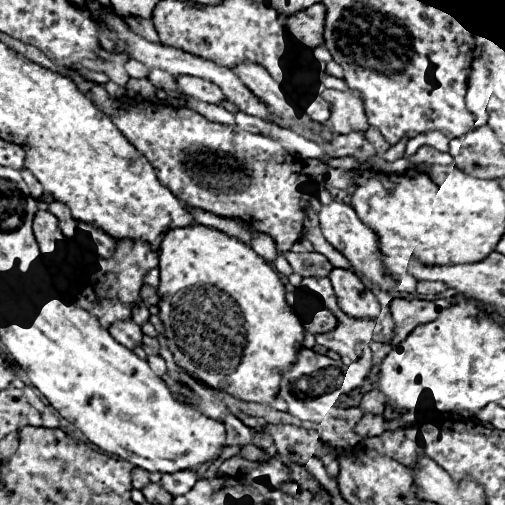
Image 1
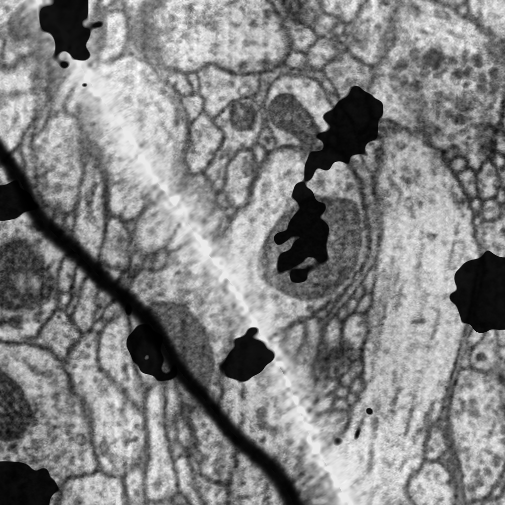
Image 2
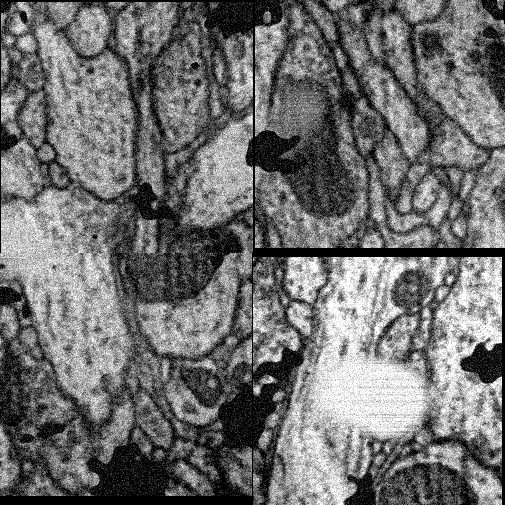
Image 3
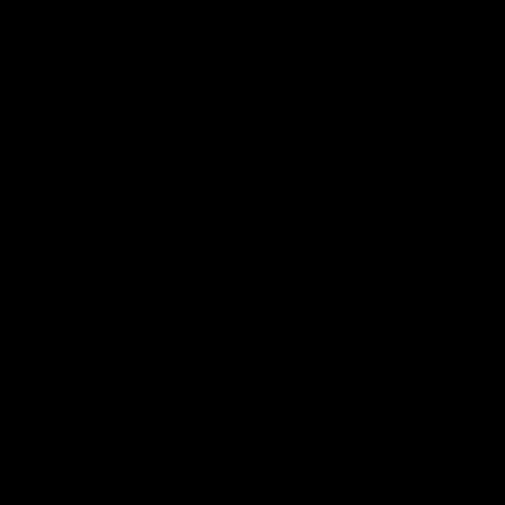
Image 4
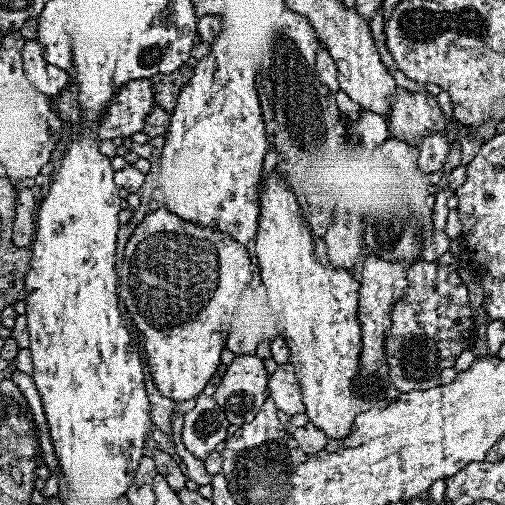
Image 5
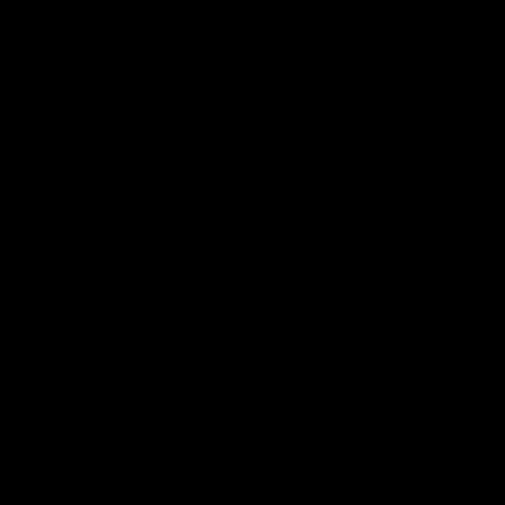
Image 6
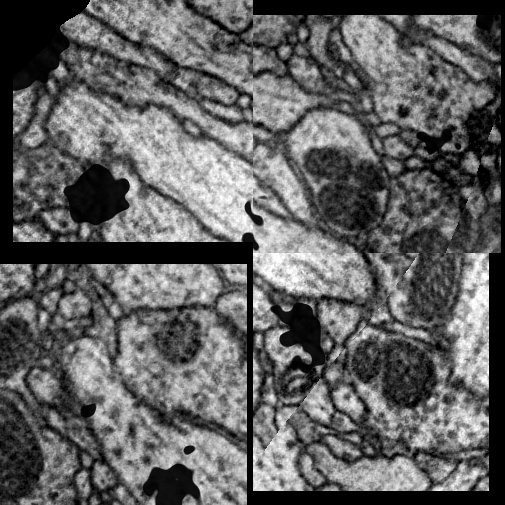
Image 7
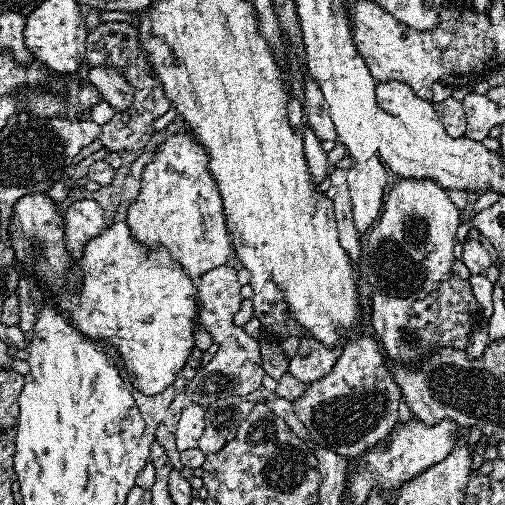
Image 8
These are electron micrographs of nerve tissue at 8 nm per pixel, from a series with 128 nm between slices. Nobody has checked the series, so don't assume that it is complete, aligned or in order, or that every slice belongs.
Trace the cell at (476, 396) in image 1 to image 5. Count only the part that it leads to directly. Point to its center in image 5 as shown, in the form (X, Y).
(341, 504)

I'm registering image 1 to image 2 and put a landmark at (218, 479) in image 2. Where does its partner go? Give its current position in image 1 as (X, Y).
(87, 92)

